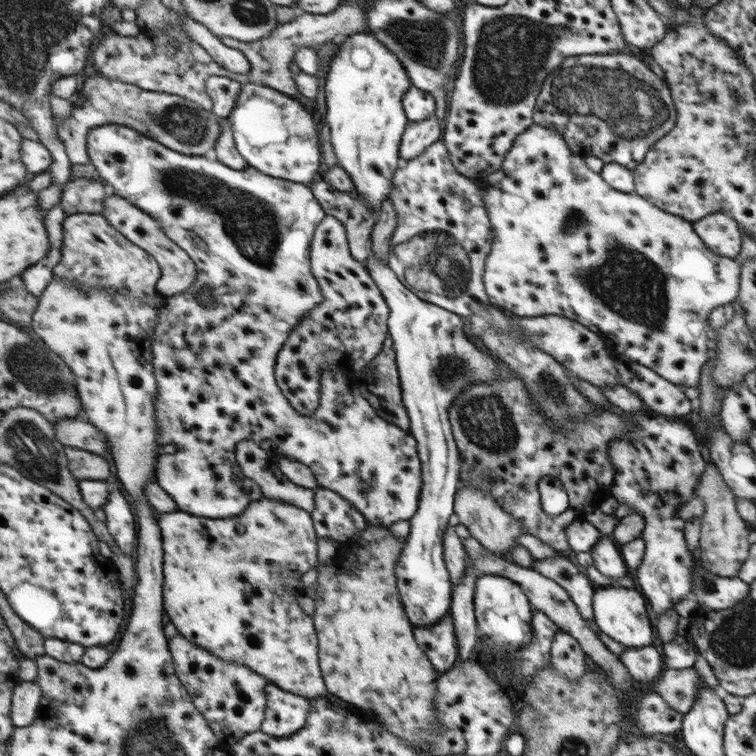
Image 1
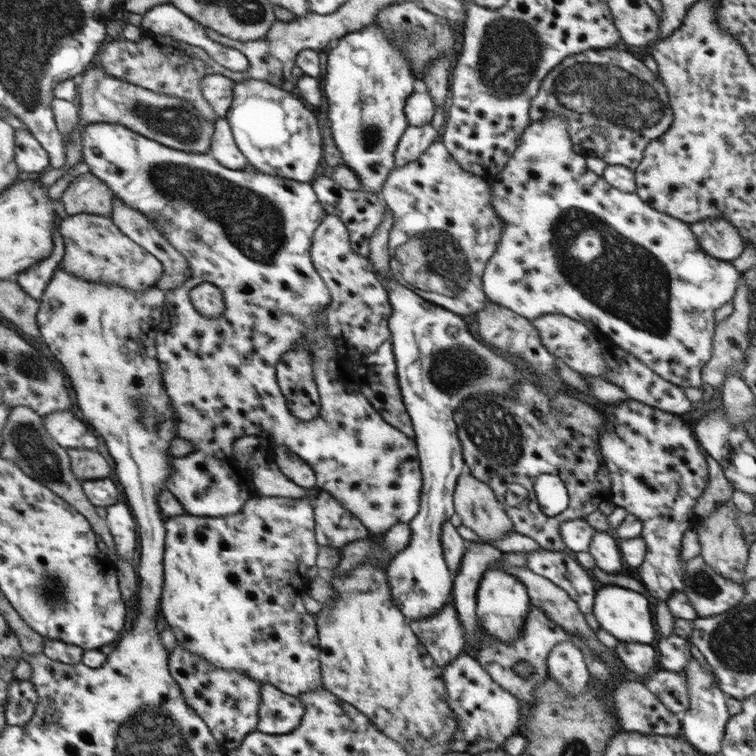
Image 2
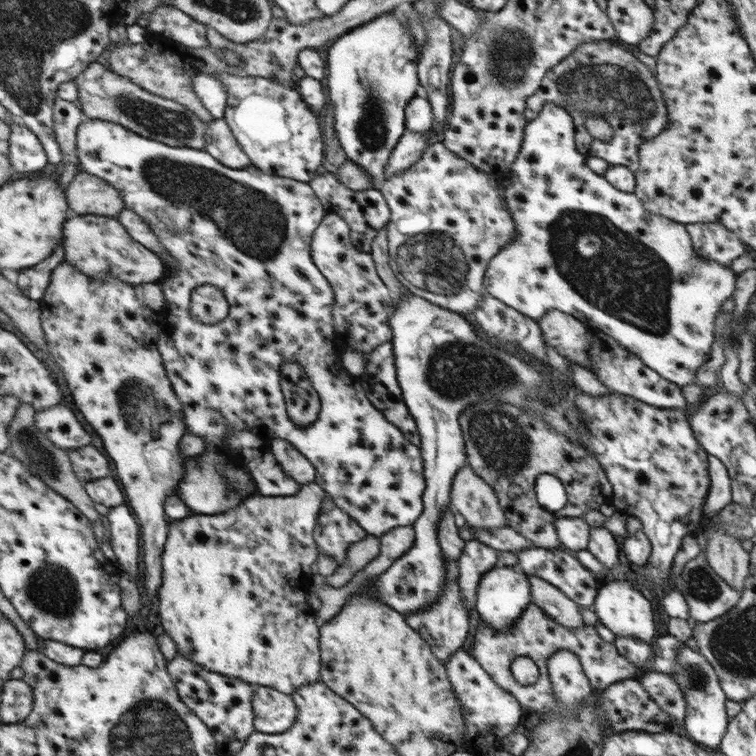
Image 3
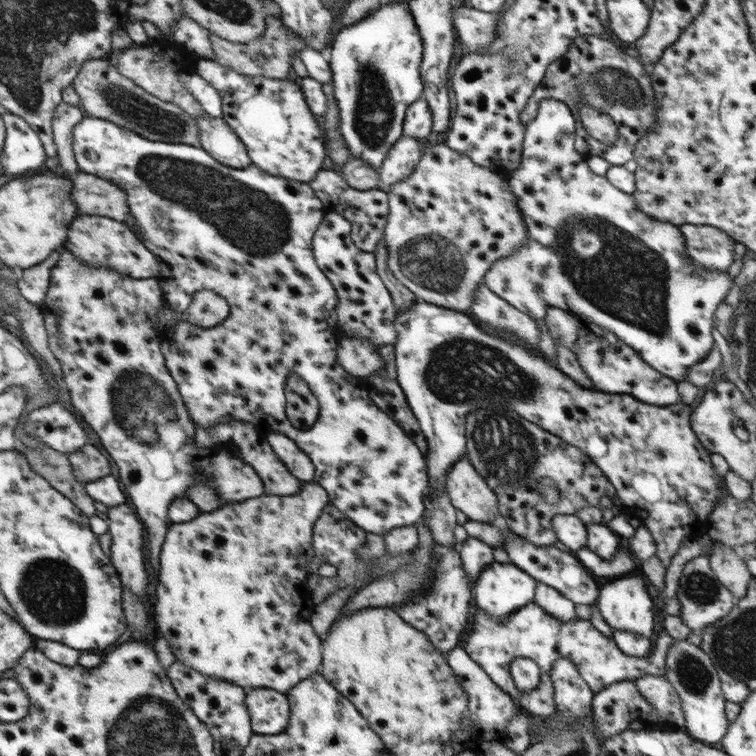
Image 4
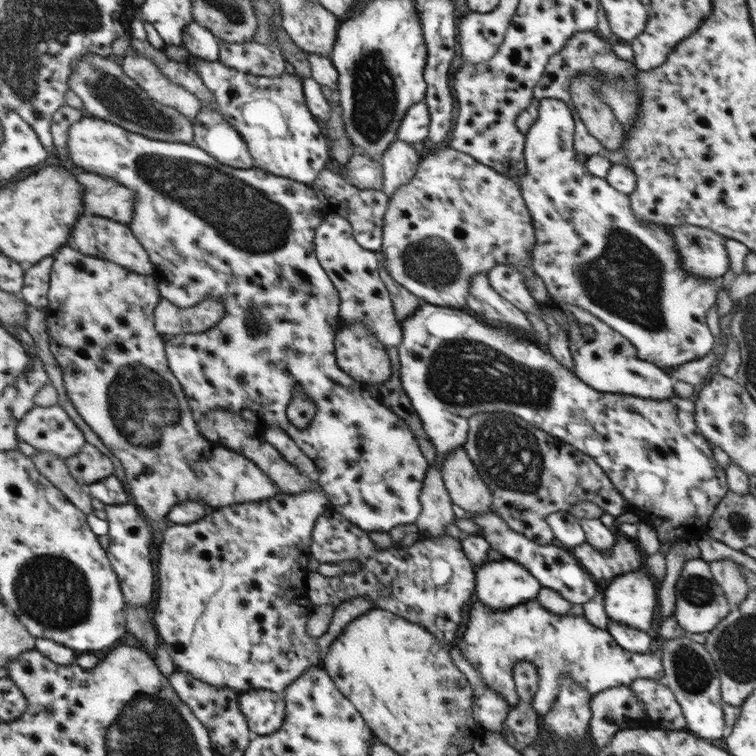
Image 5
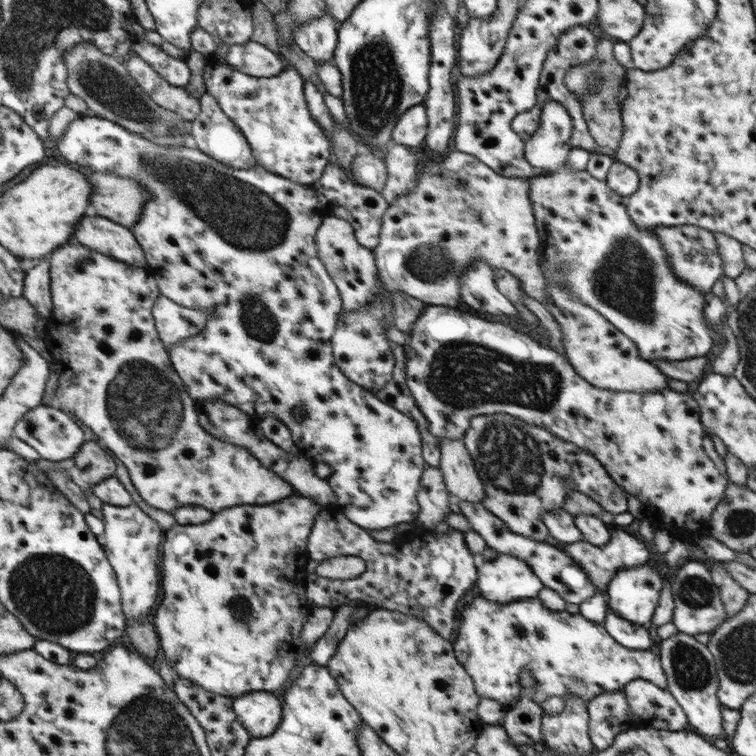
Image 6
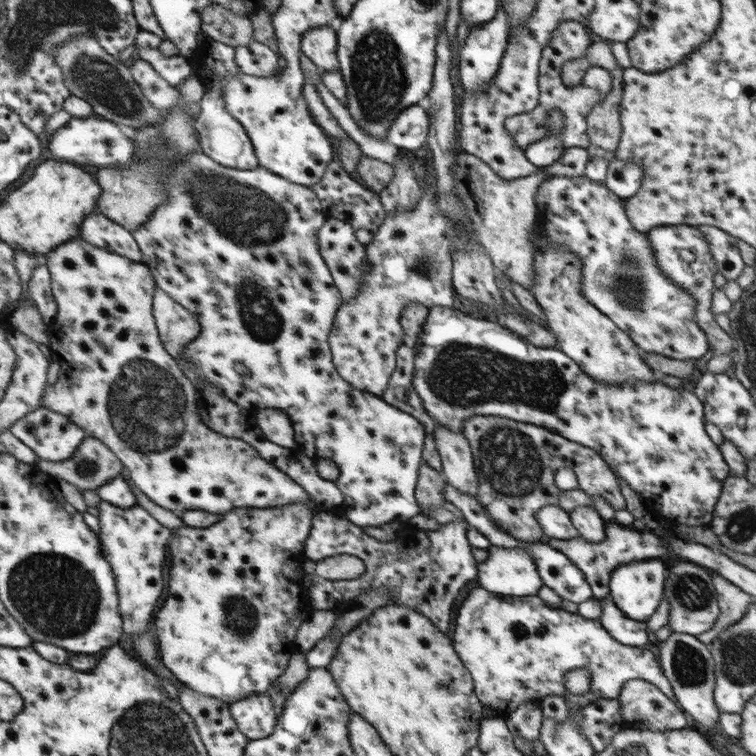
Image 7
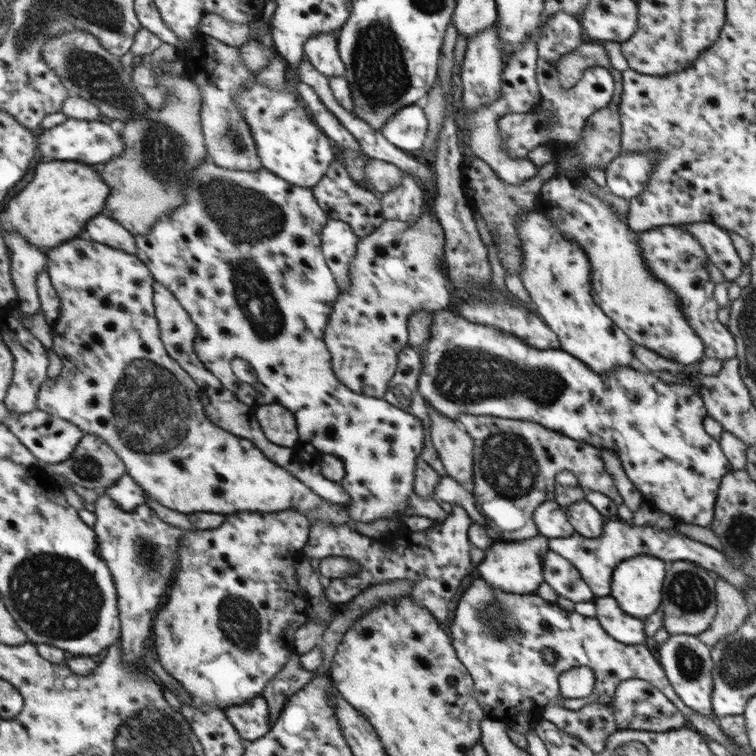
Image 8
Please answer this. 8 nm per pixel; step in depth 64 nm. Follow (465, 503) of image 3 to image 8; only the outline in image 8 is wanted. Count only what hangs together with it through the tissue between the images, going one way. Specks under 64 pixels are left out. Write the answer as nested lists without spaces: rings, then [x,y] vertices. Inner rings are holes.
[[[429,406],[431,441],[444,465],[447,477],[467,492],[474,491],[474,440],[457,420],[445,418]]]

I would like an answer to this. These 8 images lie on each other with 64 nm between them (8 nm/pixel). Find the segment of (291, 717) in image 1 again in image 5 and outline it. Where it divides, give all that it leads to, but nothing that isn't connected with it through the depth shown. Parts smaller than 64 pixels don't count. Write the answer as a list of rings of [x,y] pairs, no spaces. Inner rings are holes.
[[[269,690],[246,692],[246,723],[254,728],[253,735],[273,735],[285,724],[285,699]]]

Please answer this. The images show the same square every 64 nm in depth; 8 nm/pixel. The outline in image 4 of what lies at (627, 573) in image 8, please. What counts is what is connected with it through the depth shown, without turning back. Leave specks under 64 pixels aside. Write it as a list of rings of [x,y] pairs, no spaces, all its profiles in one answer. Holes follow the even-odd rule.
[[[628,575],[602,582],[596,604],[598,604],[598,610],[600,610],[605,624],[613,630],[640,634],[648,639],[652,636],[654,606],[652,606],[652,600],[648,598],[642,577]]]

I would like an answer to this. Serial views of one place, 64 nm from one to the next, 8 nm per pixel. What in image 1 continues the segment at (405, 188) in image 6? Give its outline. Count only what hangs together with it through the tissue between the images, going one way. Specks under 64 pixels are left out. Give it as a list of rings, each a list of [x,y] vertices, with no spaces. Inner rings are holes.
[[[436,114],[422,121],[409,121],[401,145],[402,159],[407,161],[416,159],[418,155],[433,146],[436,140],[440,141],[440,136],[442,128]]]

